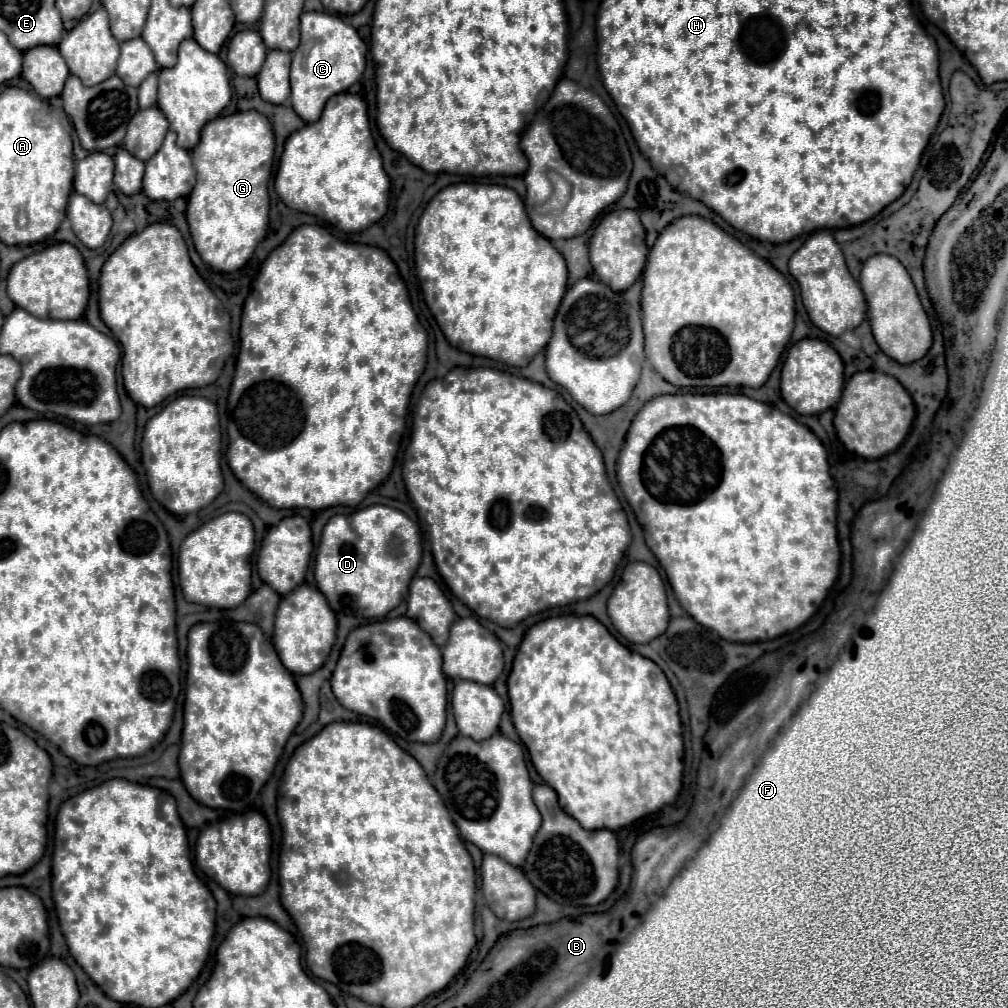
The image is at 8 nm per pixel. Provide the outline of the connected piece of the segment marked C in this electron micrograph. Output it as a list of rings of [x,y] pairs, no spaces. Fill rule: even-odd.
[[[302,12],[300,34],[300,46],[292,52],[290,104],[304,122],[312,124],[320,118],[324,102],[330,96],[346,92],[354,82],[360,80],[366,68],[366,44],[352,26],[326,12]],[[308,42],[314,44],[308,46]]]

